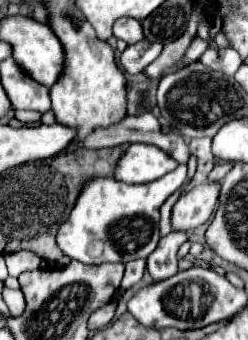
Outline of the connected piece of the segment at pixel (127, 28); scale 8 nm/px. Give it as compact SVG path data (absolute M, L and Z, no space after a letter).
M119 18L113 24L113 34L115 34L115 38L125 40L127 44L135 44L135 42L139 42L143 38L141 22L135 20L135 18Z

